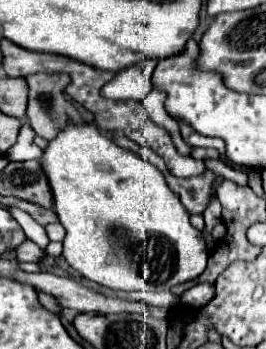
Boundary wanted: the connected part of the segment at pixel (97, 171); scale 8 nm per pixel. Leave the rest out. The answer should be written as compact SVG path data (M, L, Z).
M70 123L60 129L42 151L40 165L54 195L54 211L66 229L62 255L82 277L114 291L168 291L178 283L196 279L206 269L206 241L192 227L190 213L168 187L164 175L140 155L104 135L96 123Z

